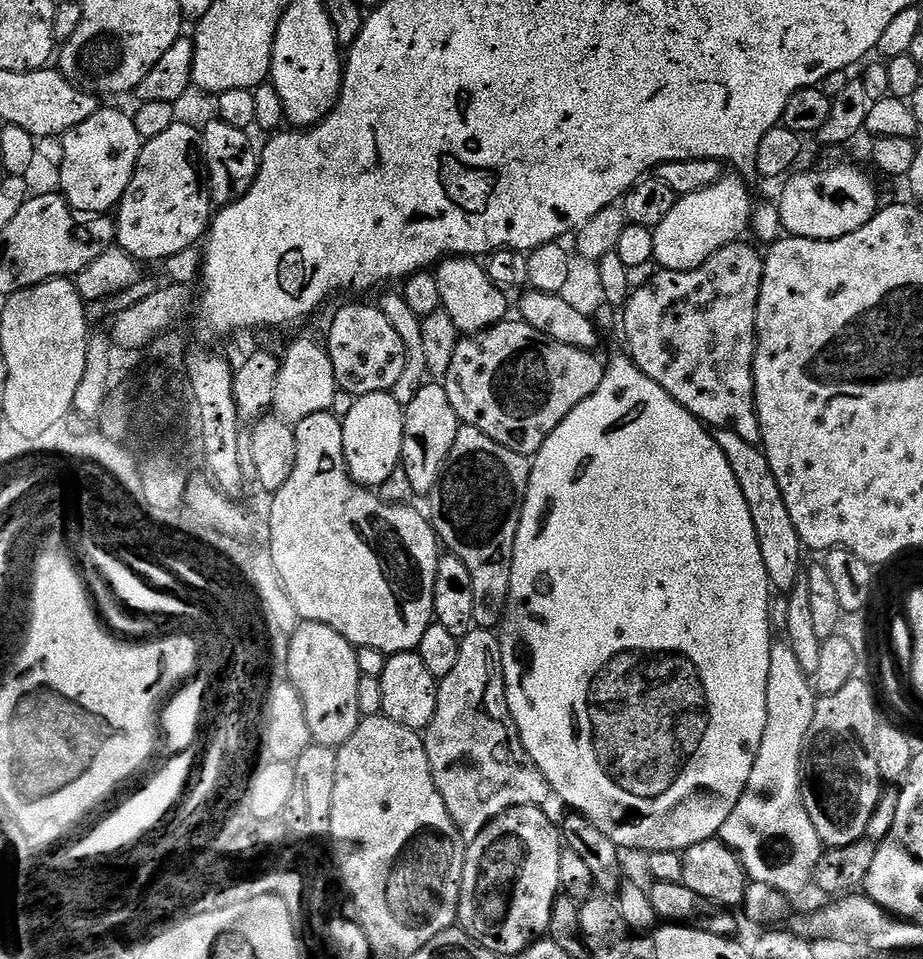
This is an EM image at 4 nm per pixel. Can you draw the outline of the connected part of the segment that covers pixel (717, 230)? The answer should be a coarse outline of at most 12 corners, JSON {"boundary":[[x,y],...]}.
{"boundary":[[739,175],[679,197],[654,260],[685,272],[735,244],[754,199]]}

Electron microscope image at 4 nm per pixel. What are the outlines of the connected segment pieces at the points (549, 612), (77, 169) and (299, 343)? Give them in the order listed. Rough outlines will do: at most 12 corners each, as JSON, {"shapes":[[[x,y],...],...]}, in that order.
{"shapes":[[[627,355],[532,460],[498,628],[553,793],[711,840],[772,596]],[[101,108],[62,137],[60,188],[108,214],[134,178],[136,121]],[[321,343],[281,355],[272,408],[284,420],[329,411],[338,385]]]}

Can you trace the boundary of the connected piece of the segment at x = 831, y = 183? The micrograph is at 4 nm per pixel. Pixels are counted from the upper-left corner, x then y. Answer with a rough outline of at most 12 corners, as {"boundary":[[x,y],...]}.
{"boundary":[[862,169],[799,172],[778,197],[788,236],[846,238],[876,216]]}

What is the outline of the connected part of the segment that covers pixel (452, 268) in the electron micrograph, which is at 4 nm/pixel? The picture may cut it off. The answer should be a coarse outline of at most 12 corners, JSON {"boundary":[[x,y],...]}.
{"boundary":[[449,256],[435,265],[442,309],[460,334],[509,315],[479,259]]}

